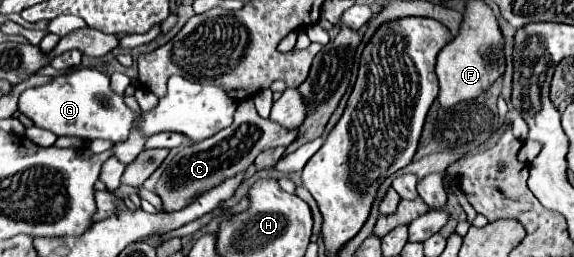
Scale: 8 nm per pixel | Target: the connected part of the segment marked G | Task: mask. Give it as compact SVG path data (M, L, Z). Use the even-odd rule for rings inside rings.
M78 68L68 76L56 76L50 84L26 88L18 100L18 112L56 136L76 136L82 140L126 140L134 122L134 114L126 108L122 98L110 90L110 78L94 68Z

